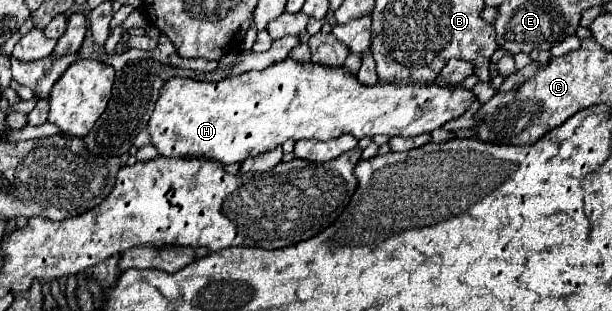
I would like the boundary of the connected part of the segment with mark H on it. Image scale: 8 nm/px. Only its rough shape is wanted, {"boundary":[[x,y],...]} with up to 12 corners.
{"boundary":[[293,58],[171,78],[147,130],[165,158],[233,164],[285,140],[417,136],[463,86],[363,86]]}

